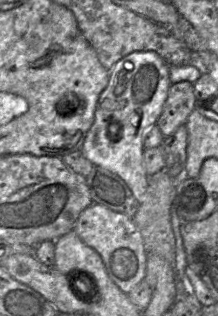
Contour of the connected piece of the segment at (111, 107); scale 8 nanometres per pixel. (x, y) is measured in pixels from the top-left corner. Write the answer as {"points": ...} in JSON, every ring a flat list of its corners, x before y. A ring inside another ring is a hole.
{"points":[[154,51,132,52,109,71,109,80,101,92,95,110,94,122,87,131,81,152,94,165,100,166,121,177,138,202,148,188,149,176,143,163,144,134,162,113,168,91,172,85,170,66],[110,124,119,124,117,138,109,134]]}

